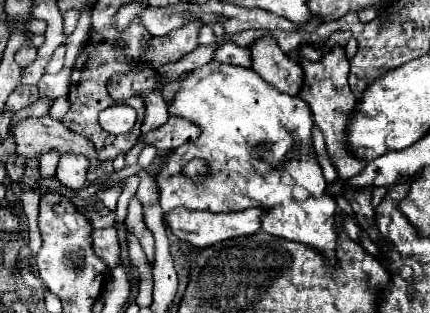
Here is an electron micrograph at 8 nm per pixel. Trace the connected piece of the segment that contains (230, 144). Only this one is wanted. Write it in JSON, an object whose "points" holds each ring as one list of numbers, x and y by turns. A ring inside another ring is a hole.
{"points":[[217,60,207,62,205,66,199,66,185,76,181,76,181,88,175,92,173,100,167,104,169,116,183,116,189,118,197,128,201,130,199,138,195,142,183,144,165,156,165,164,157,172,157,190,159,190,159,202,163,212,171,212,179,206,189,210,207,210,207,212,227,212,227,210,243,210,245,206,265,206,267,214,263,216,263,232,281,236,285,240,301,242,307,246,317,248,329,264,335,264,335,200,325,194,325,178,321,172,321,166,317,162,317,156,313,154,311,146,311,128,313,128,313,116,309,112,309,106,299,96,285,96,283,92,277,92,271,84,265,84,257,72,243,66,233,64,221,64],[299,140,299,160,283,162,285,154,291,146],[203,158,209,164,209,174,199,180,191,182,183,174,183,166,193,160]]}

